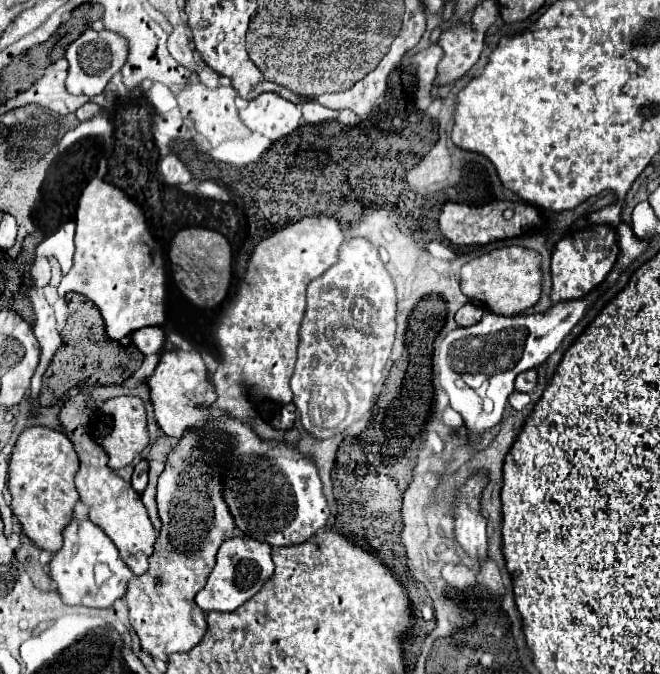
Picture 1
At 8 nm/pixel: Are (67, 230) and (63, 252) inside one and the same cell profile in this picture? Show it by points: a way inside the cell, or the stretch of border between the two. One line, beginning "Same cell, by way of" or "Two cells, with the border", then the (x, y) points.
Same cell, by way of (66, 239)

